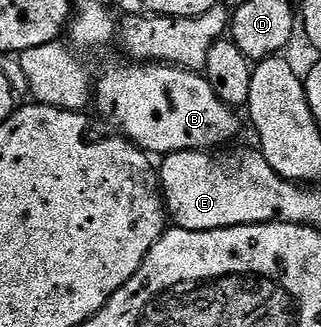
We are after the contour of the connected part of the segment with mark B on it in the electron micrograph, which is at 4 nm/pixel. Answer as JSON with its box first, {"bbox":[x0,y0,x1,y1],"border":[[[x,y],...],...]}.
{"bbox":[94,63,240,155],"border":[[[128,63],[132,65],[112,65],[94,81],[94,108],[113,125],[119,136],[129,140],[149,155],[167,155],[178,151],[202,149],[216,151],[227,141],[232,141],[240,133],[237,110],[228,105],[214,91],[207,76],[191,69],[181,69],[178,65],[163,63]]]}

